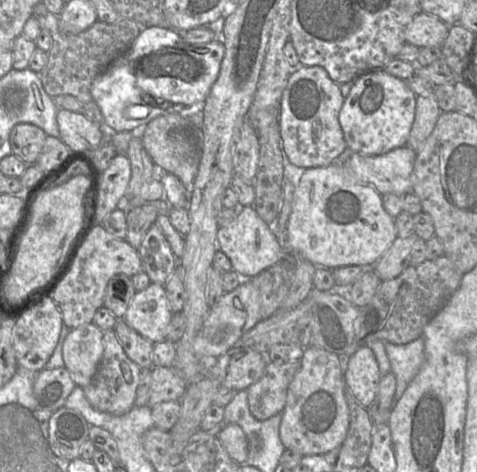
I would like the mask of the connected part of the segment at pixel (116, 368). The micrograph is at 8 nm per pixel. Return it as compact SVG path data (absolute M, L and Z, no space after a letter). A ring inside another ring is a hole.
M115 330L103 331L104 351L98 369L91 382L82 387L84 394L93 408L115 416L121 416L135 405L136 389L142 369L125 353Z

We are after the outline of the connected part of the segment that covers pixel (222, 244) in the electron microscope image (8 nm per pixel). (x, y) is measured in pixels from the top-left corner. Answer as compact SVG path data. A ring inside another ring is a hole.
M237 206L237 214L226 225L218 228L216 243L230 260L232 268L242 277L252 278L274 265L285 256L278 239L256 213L253 206Z

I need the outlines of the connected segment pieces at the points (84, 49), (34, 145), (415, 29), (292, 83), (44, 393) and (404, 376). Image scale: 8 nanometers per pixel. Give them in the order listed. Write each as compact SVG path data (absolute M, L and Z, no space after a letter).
M42 2L34 5L32 16L40 28L47 30L51 36L48 61L39 72L46 93L50 97L66 94L77 98L84 107L84 114L94 123L103 126L103 115L91 95L91 85L117 58L128 51L142 27L128 18L120 18L113 24L97 20L78 34L66 34L59 29L58 16L51 13Z
M17 124L9 136L12 153L27 165L34 164L42 151L46 137L47 134L36 125Z
M420 12L405 31L406 43L421 47L441 48L449 33L449 26L438 17Z
M298 66L288 79L279 109L281 147L290 163L301 168L328 166L341 161L348 151L339 123L344 103L340 86L321 66Z
M64 366L42 369L36 374L33 385L39 404L50 411L64 407L65 401L75 387L76 384Z
M421 336L403 345L390 342L384 342L384 345L391 364L391 371L396 378L395 404L423 365L424 340Z

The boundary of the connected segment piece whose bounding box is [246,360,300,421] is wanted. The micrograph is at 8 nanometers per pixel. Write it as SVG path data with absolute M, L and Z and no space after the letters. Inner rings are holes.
M300 360L266 365L260 379L246 389L249 411L255 419L263 421L282 413L288 385L299 367Z

